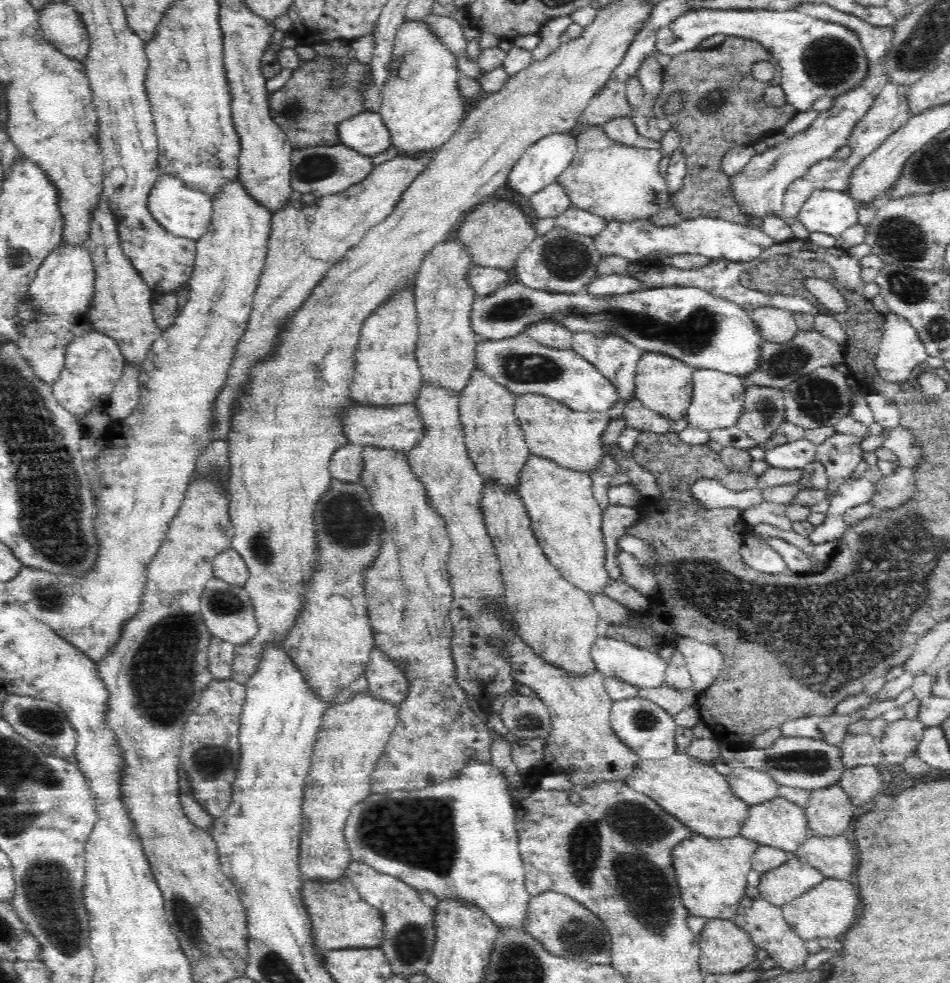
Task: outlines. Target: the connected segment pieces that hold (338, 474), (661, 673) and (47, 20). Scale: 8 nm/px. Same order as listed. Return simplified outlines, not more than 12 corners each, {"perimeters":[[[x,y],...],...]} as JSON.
{"perimeters":[[[346,444],[331,456],[333,480],[360,483],[364,447]],[[600,636],[602,675],[638,688],[666,680],[667,662],[638,645]],[[68,2],[38,12],[44,38],[78,63],[91,42]]]}

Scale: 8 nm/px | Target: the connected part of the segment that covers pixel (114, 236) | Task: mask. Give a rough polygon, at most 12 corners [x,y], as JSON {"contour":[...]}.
{"contour":[[107,202],[94,210],[90,319],[126,364],[162,330],[152,291],[120,246]]}

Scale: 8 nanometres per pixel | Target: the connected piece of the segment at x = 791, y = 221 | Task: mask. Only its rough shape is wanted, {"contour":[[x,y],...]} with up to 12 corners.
{"contour":[[804,176],[784,193],[780,217],[791,226],[796,239],[810,232],[797,222],[797,212],[814,191]]}

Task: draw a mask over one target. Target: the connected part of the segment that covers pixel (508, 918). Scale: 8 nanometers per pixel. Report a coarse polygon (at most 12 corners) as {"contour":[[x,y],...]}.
{"contour":[[493,764],[370,793],[352,860],[527,932],[517,805]]}

